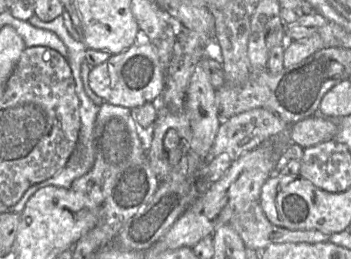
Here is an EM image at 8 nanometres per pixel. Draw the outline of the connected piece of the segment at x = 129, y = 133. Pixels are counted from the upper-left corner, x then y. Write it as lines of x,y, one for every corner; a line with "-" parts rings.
103,103
94,123
95,162
91,170
73,181
73,191
86,195
97,206
102,206
119,174
131,165
147,158
144,142
137,132
137,124
131,110

